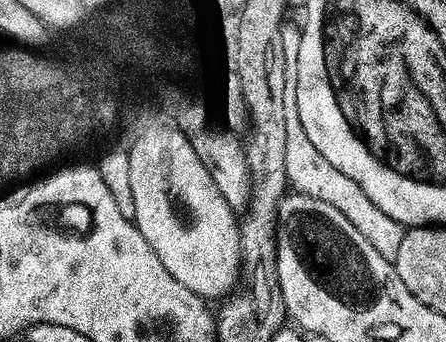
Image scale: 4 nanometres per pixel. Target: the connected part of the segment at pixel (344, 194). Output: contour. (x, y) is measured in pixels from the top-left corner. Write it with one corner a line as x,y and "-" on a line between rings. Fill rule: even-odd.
286,21
282,24
282,31
284,73
286,74
284,112
285,128
287,130
284,167
287,169
288,184
299,195
316,197
316,201
324,201
327,205
340,209
340,213
344,213
344,217
348,217
348,221
352,221
352,225
356,225
357,231
364,233
365,239
372,244
372,249
376,249
376,253
380,253
383,257
392,261
400,250
400,241
404,241
406,236
403,224
398,223
392,217
388,217
388,213
384,213
384,209
380,209
374,204
366,196
364,189
360,189
360,185
356,181
352,181
352,177
344,177
344,173
340,173
340,169
336,169
336,165
328,165
328,161
324,161
324,157
320,157
316,145
312,145
312,141
308,141
308,133
304,133
304,125
300,125
300,113
294,104
294,98
296,97
296,65
300,57
302,28
297,22
294,24
291,21

